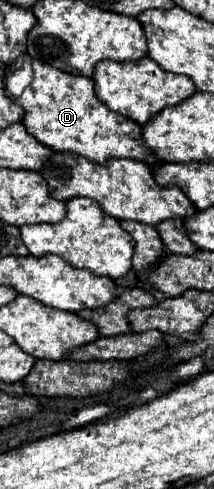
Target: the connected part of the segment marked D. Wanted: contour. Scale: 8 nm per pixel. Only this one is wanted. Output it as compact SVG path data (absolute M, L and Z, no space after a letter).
M32 61L34 79L16 103L24 109L22 125L42 145L56 151L70 151L96 163L106 163L112 157L138 159L150 167L160 161L144 147L140 125L120 113L110 111L94 93L94 81L82 75L62 73L42 61Z

